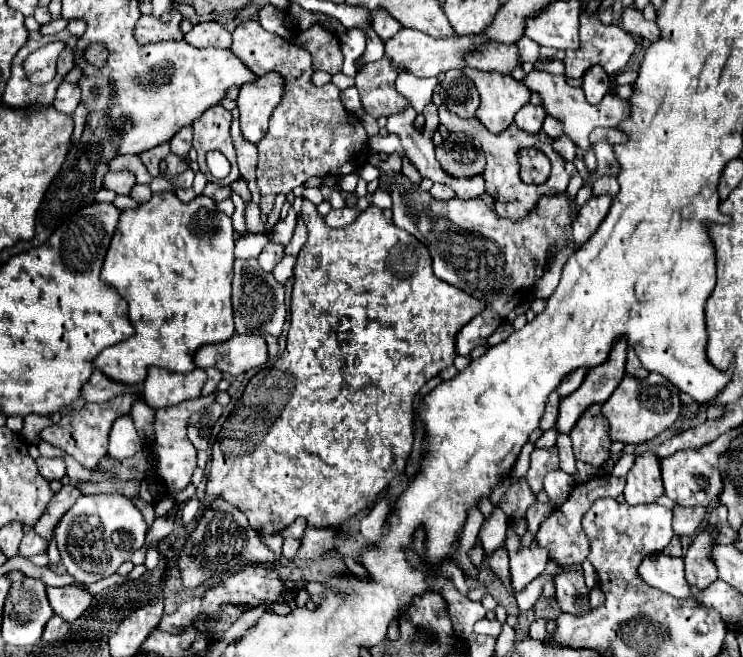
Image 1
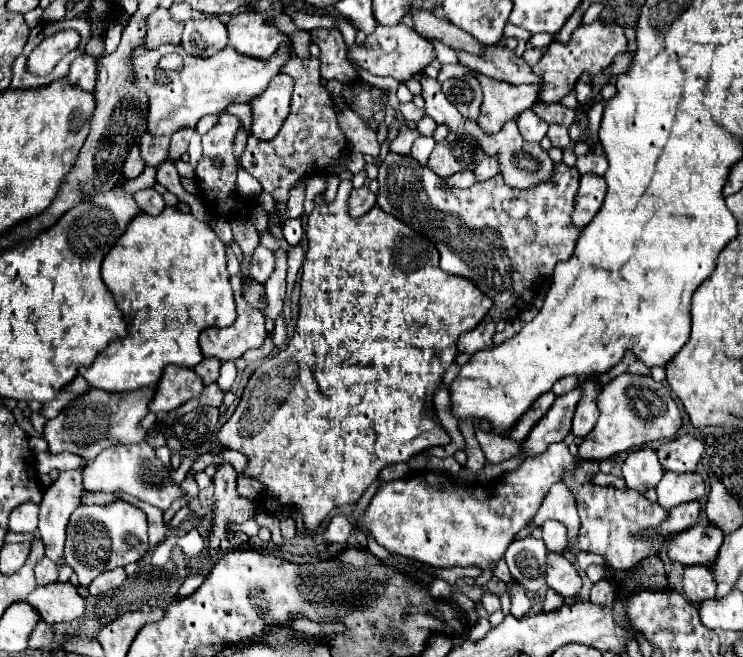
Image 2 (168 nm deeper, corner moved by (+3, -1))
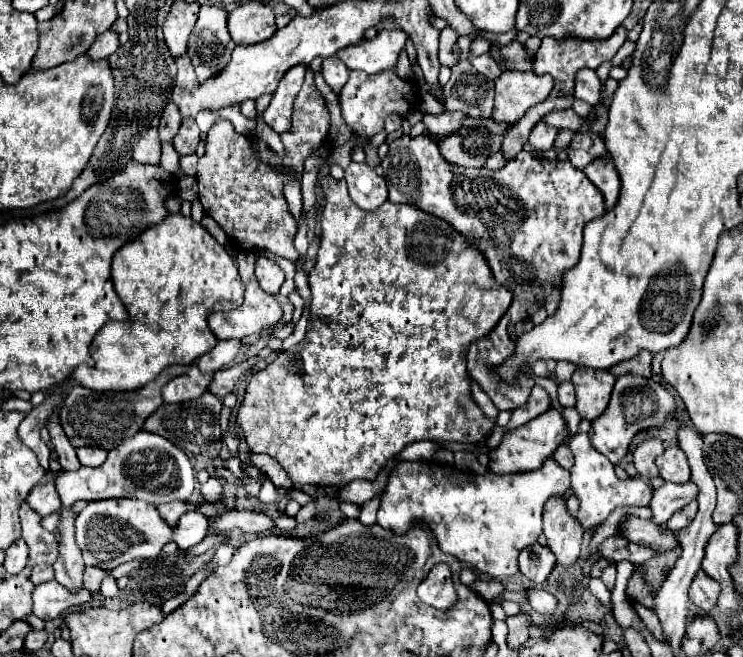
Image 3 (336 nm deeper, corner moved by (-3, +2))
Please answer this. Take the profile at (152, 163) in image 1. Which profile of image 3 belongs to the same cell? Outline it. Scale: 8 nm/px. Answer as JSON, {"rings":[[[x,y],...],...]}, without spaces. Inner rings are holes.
{"rings":[[[167,103],[167,107],[163,109],[163,115],[161,115],[161,121],[159,121],[159,137],[161,137],[161,143],[171,141],[177,135],[179,127],[181,127],[181,119],[177,115],[177,105]]]}

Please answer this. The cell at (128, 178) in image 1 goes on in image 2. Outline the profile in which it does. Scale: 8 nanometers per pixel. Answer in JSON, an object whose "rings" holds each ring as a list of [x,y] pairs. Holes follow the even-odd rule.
{"rings":[[[135,144],[135,148],[131,148],[127,160],[125,160],[125,166],[123,166],[123,176],[127,178],[137,178],[141,172],[143,172],[145,164],[143,164],[143,158],[141,158],[141,152],[139,152],[139,146]]]}

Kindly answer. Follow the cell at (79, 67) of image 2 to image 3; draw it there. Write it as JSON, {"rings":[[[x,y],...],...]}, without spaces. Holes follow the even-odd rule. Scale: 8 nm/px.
{"rings":[[[109,29],[109,31],[101,33],[101,37],[95,39],[91,49],[87,51],[87,57],[91,61],[101,61],[101,59],[107,59],[115,49],[119,49],[119,39],[117,39],[117,33],[113,33]]]}

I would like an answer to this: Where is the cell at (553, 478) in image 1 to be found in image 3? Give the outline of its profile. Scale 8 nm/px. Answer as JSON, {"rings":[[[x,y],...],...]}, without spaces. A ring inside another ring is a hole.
{"rings":[[[593,577],[593,579],[591,579],[591,583],[589,583],[589,591],[601,601],[603,607],[611,609],[611,593],[605,589],[605,585],[603,585],[603,581],[601,581],[599,577]]]}

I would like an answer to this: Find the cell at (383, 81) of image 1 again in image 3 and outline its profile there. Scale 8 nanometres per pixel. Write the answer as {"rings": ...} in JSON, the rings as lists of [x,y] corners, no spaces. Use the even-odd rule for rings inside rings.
{"rings":[[[423,113],[423,125],[425,129],[429,129],[433,135],[447,135],[447,133],[455,133],[461,129],[461,117],[463,113],[441,113],[441,115],[431,115],[431,113]]]}

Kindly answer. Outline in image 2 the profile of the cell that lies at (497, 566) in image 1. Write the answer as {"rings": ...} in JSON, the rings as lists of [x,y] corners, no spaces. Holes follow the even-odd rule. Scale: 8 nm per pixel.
{"rings":[[[517,582],[511,584],[511,614],[515,618],[525,618],[529,612],[531,612],[531,600],[527,592]]]}

